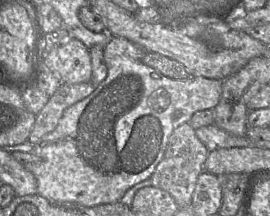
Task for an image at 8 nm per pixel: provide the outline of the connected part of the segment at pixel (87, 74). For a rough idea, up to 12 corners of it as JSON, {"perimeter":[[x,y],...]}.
{"perimeter":[[70,38],[43,54],[63,83],[92,79],[89,48]]}

